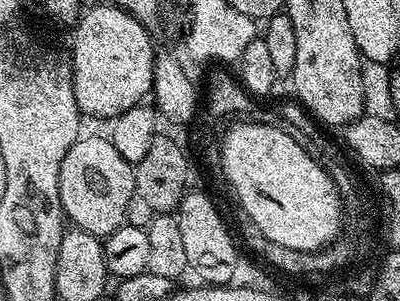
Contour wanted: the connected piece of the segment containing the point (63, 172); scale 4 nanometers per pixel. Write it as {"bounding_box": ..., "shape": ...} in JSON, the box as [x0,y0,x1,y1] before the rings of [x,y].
{"bounding_box":[59,135,137,237],"shape":[[[97,135],[90,139],[78,138],[63,157],[59,169],[59,197],[64,218],[72,226],[98,237],[126,226],[125,214],[129,211],[129,202],[134,202],[137,189],[134,170],[134,164],[124,160],[108,138],[100,139]]]}

